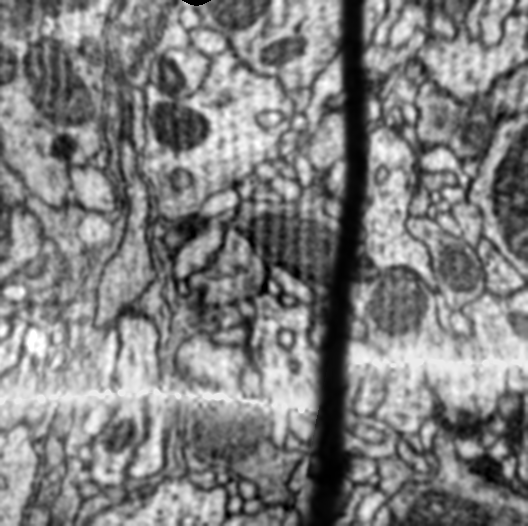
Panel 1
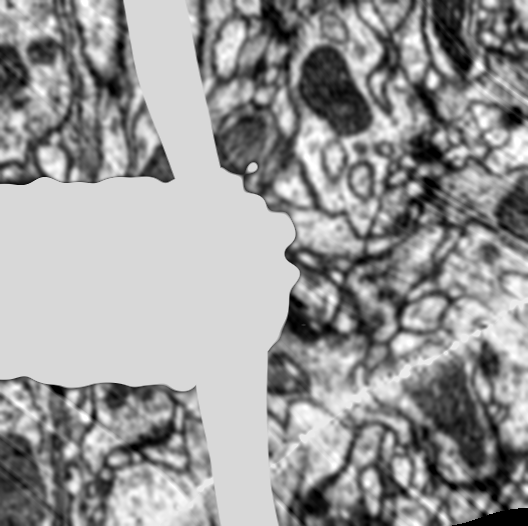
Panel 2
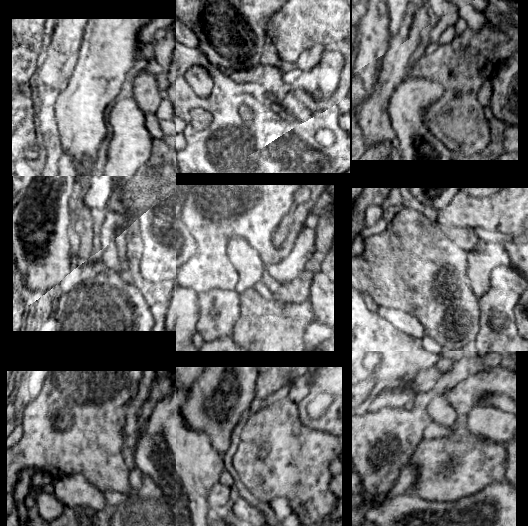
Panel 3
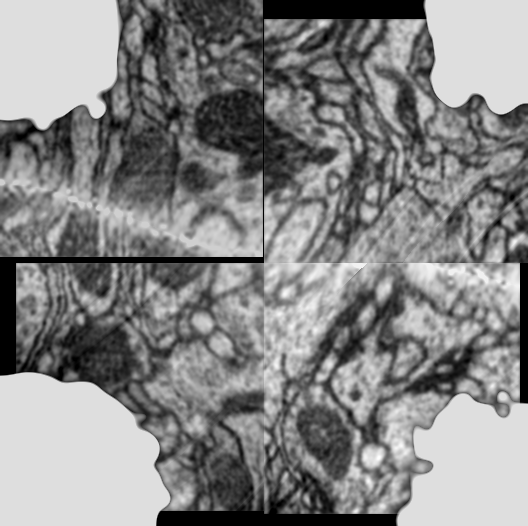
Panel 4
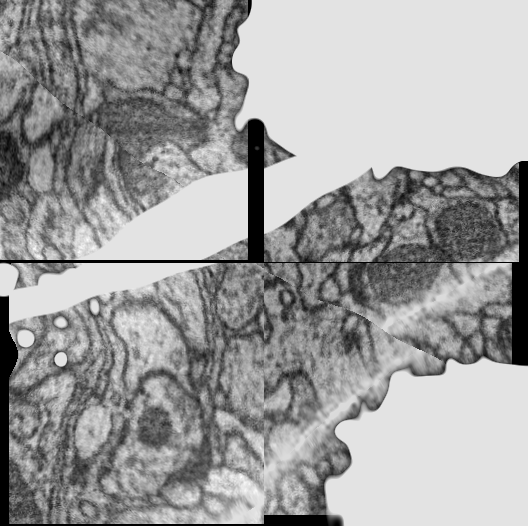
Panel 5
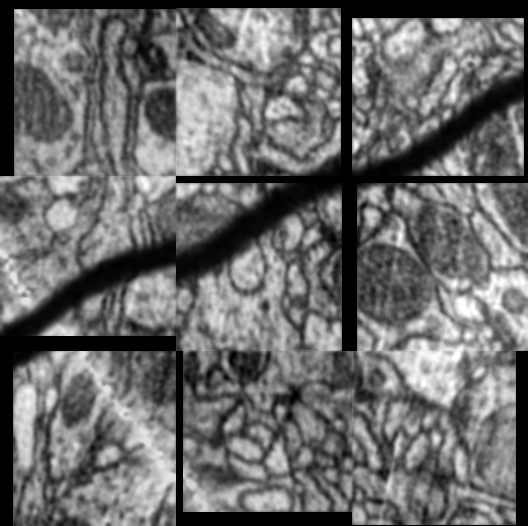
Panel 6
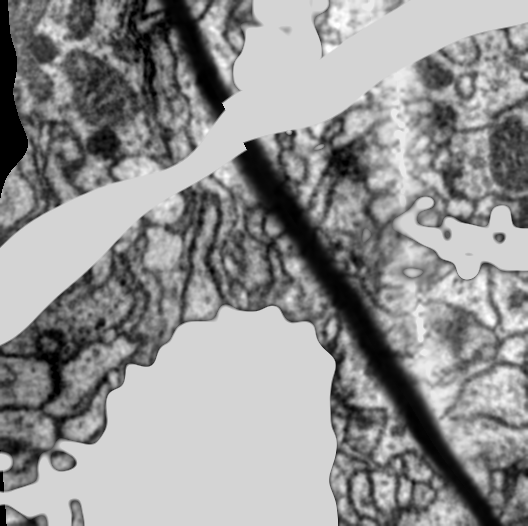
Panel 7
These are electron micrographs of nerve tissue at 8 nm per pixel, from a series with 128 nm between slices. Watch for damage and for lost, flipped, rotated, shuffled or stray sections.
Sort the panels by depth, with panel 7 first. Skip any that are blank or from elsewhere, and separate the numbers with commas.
7, 1, 6, 5, 2, 4, 3

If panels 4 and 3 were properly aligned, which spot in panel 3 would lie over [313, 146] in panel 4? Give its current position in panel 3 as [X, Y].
[317, 152]

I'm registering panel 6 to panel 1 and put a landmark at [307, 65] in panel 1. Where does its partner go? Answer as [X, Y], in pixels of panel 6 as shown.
[257, 69]

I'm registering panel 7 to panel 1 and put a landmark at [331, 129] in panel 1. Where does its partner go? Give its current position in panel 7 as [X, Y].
[320, 175]

